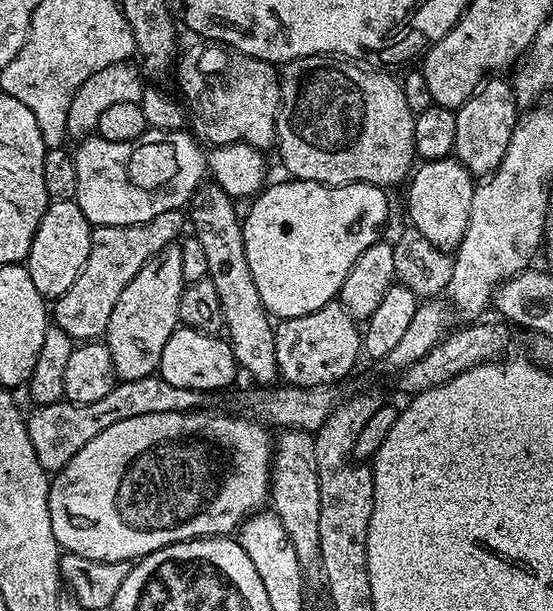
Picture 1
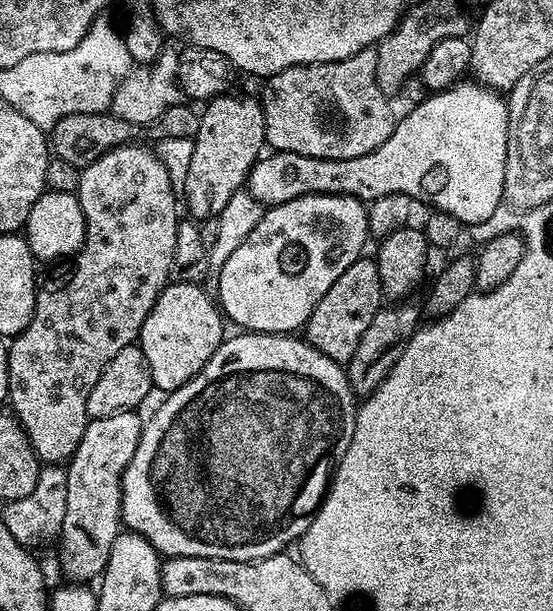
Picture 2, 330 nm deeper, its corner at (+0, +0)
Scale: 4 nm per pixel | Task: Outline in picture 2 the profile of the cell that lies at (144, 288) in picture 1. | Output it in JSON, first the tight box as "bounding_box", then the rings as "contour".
{"bounding_box":[182,94,266,222],"contour":[[[225,94],[207,101],[200,112],[198,134],[193,139],[193,153],[190,168],[186,175],[186,184],[182,193],[182,204],[188,207],[187,215],[193,221],[203,222],[214,220],[220,211],[226,207],[226,202],[234,198],[234,194],[245,187],[248,172],[256,164],[265,147],[264,135],[266,122],[264,121],[264,105],[252,96],[232,96]]]}

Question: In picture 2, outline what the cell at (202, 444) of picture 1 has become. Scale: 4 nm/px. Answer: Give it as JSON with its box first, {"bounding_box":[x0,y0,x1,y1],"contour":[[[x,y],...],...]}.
{"bounding_box":[120,330,358,560],"contour":[[[244,330],[236,335],[240,336],[229,335],[224,343],[218,346],[218,350],[212,355],[210,362],[206,362],[206,366],[202,366],[200,373],[194,378],[190,378],[190,382],[186,382],[186,386],[167,393],[163,397],[164,401],[157,406],[156,413],[149,420],[145,419],[143,421],[140,437],[138,438],[138,450],[134,450],[134,458],[130,458],[130,462],[126,466],[124,477],[120,483],[120,519],[123,527],[129,532],[137,532],[139,536],[146,538],[146,542],[150,542],[150,546],[154,546],[156,551],[164,558],[169,556],[197,556],[198,558],[226,558],[227,560],[257,560],[258,558],[273,556],[276,552],[285,551],[289,547],[287,544],[295,545],[300,537],[303,536],[304,531],[310,526],[312,517],[315,516],[320,503],[324,501],[324,497],[328,491],[328,485],[335,473],[336,465],[340,463],[342,454],[346,454],[346,446],[350,446],[350,438],[354,434],[358,397],[348,384],[348,374],[345,365],[326,358],[326,354],[314,350],[314,346],[310,346],[307,340],[296,334],[249,332]]]}

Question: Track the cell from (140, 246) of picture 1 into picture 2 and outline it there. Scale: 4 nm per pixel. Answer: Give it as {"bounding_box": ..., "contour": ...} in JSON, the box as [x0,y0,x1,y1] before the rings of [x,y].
{"bounding_box":[8,143,181,465],"contour":[[[139,143],[124,144],[121,148],[110,150],[110,154],[102,154],[98,162],[90,162],[90,166],[83,168],[80,174],[80,205],[82,214],[86,218],[86,234],[84,244],[74,257],[72,269],[68,276],[61,280],[48,280],[36,289],[36,305],[34,306],[34,318],[30,318],[30,326],[22,330],[22,334],[11,337],[8,344],[8,399],[11,411],[18,418],[28,436],[30,446],[34,454],[40,459],[41,465],[63,465],[71,460],[74,450],[78,450],[78,442],[82,442],[82,434],[89,422],[89,414],[86,410],[86,398],[90,398],[90,390],[94,390],[94,382],[98,382],[98,374],[106,370],[110,358],[118,354],[118,350],[126,350],[126,346],[137,343],[140,339],[142,322],[150,314],[156,299],[160,297],[163,288],[167,288],[172,280],[172,263],[174,262],[174,242],[178,238],[178,226],[181,217],[176,216],[176,204],[178,208],[178,193],[171,186],[170,175],[167,167],[163,164],[151,147],[139,148]]]}

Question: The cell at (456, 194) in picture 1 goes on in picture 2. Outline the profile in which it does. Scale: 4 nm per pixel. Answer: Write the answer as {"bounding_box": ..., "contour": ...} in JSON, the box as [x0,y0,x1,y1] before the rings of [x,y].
{"bounding_box":[246,82,508,226],"contour":[[[461,82],[455,84],[453,88],[447,88],[445,92],[438,92],[428,95],[421,104],[409,107],[409,112],[397,119],[396,128],[390,134],[390,138],[386,138],[386,142],[382,142],[382,146],[378,146],[378,150],[370,150],[370,154],[362,154],[362,158],[350,158],[349,160],[339,160],[338,158],[310,158],[302,154],[294,154],[293,152],[277,152],[261,155],[256,164],[248,172],[246,181],[246,190],[254,198],[258,198],[260,203],[265,206],[275,206],[277,204],[285,204],[294,198],[302,198],[303,196],[354,196],[358,200],[371,202],[382,198],[382,194],[406,194],[414,202],[420,200],[424,204],[429,204],[429,209],[445,212],[454,218],[460,220],[461,225],[479,226],[482,222],[493,219],[497,215],[496,207],[502,204],[504,200],[504,183],[506,182],[506,146],[508,145],[508,102],[501,93],[494,92],[490,88],[485,88],[483,84],[475,82]]]}

